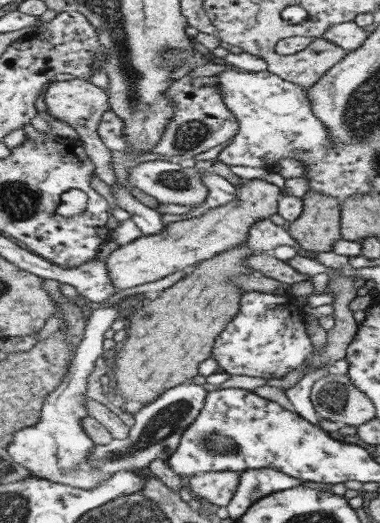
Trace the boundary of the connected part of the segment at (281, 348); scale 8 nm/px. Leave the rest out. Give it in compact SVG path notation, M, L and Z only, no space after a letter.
M247 291L240 314L217 336L211 357L231 375L281 378L302 368L316 352L308 325L309 316L293 294Z

